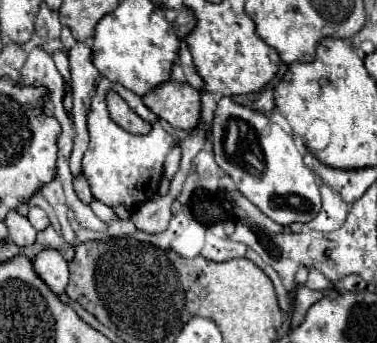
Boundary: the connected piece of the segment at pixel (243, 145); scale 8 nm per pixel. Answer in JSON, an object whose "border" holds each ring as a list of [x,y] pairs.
{"border":[[[222,97],[214,113],[212,133],[214,157],[220,169],[224,169],[240,193],[272,221],[286,227],[290,223],[308,223],[320,213],[320,191],[314,173],[306,167],[294,137],[266,115],[236,105],[230,97]]]}

